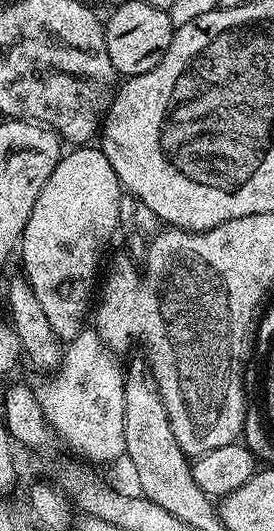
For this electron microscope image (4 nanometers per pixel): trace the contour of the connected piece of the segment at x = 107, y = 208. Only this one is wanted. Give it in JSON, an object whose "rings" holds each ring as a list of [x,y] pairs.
{"rings":[[[77,146],[62,155],[57,169],[51,174],[51,178],[47,178],[35,202],[35,210],[31,210],[31,218],[27,218],[27,226],[23,230],[19,245],[19,257],[21,256],[21,264],[25,267],[23,275],[29,281],[31,290],[35,290],[39,302],[43,305],[43,311],[51,320],[51,326],[62,342],[73,340],[81,333],[82,328],[86,327],[87,317],[91,312],[89,291],[92,288],[94,291],[95,281],[103,268],[101,255],[117,228],[117,222],[122,219],[122,195],[121,183],[117,181],[115,170],[111,170],[111,162],[107,162],[100,147]]]}

